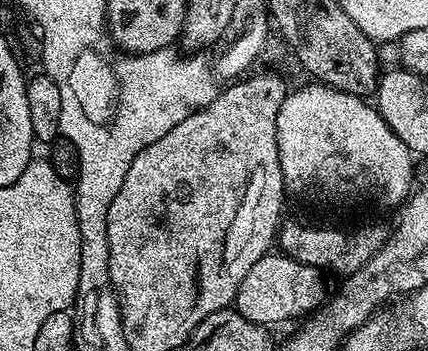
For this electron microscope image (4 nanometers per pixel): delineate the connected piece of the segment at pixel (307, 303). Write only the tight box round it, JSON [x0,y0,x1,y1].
[235,253,326,325]

